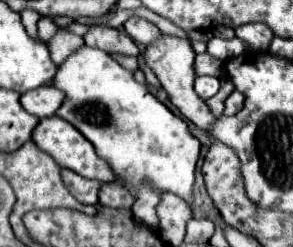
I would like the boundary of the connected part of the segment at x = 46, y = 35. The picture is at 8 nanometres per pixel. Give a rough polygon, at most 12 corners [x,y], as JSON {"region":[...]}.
{"region":[[40,17],[38,37],[48,43],[58,31],[50,17]]}

